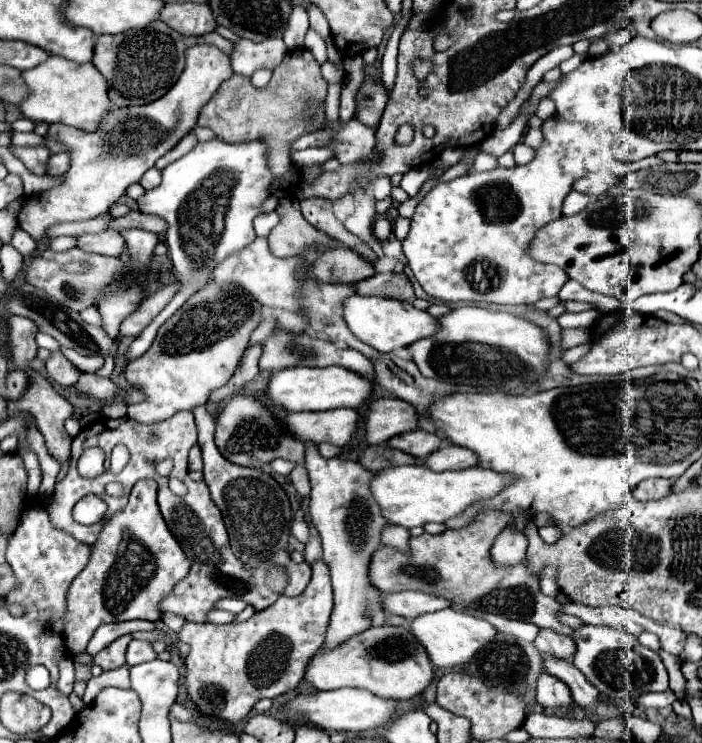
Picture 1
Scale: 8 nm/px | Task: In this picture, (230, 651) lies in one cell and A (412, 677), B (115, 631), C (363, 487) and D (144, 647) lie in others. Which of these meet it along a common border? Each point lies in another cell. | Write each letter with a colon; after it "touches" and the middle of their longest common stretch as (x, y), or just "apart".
A: touches (309, 661)
B: apart
C: touches (332, 600)
D: apart

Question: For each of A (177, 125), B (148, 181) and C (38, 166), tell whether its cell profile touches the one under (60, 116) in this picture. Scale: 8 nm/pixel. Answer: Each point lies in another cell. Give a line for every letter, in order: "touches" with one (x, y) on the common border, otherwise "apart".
A: touches (82, 128)
B: apart
C: apart

